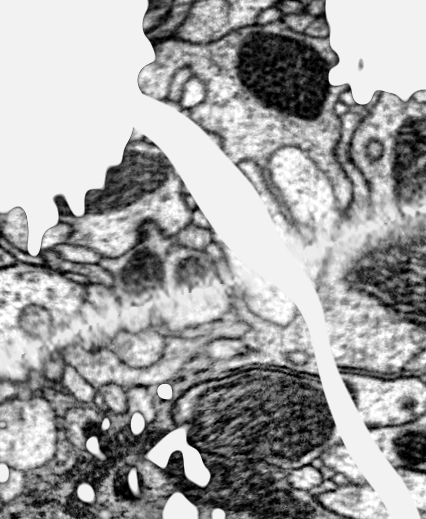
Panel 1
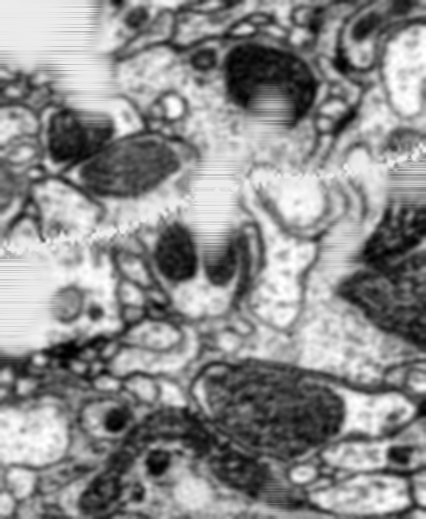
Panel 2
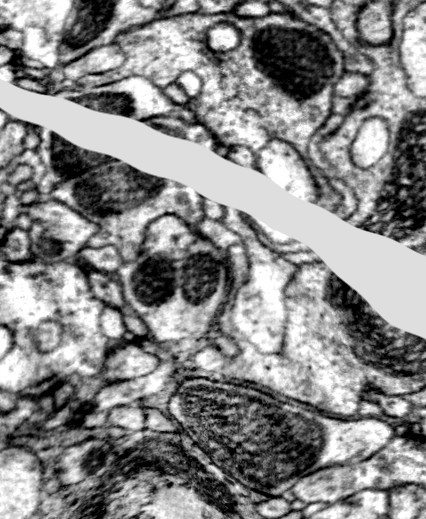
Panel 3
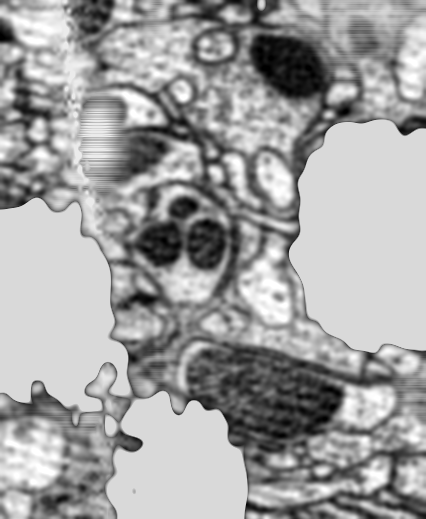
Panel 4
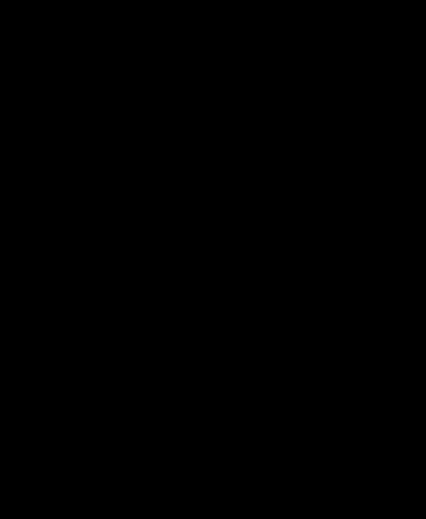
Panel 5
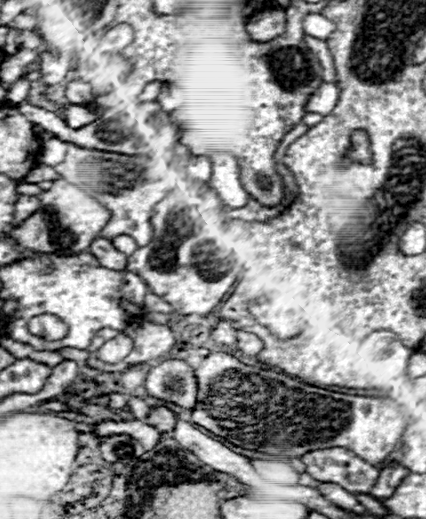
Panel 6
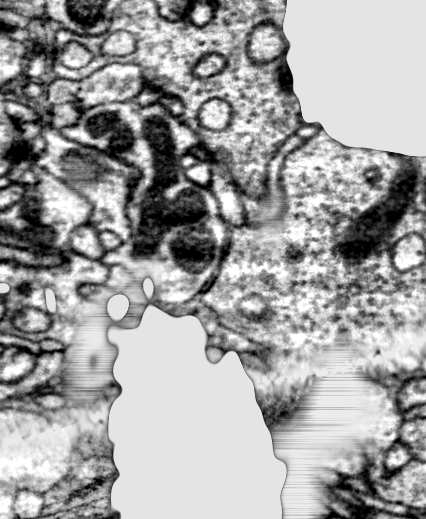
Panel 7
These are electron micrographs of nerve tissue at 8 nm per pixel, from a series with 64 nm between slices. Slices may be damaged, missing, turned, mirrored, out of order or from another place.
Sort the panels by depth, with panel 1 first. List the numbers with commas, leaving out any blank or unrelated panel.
1, 2, 3, 4, 6, 7

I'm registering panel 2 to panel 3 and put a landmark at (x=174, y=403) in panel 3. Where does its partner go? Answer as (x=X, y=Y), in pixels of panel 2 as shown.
(x=190, y=382)

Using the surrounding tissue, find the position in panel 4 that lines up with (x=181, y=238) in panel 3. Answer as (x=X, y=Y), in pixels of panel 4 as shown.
(x=190, y=206)

